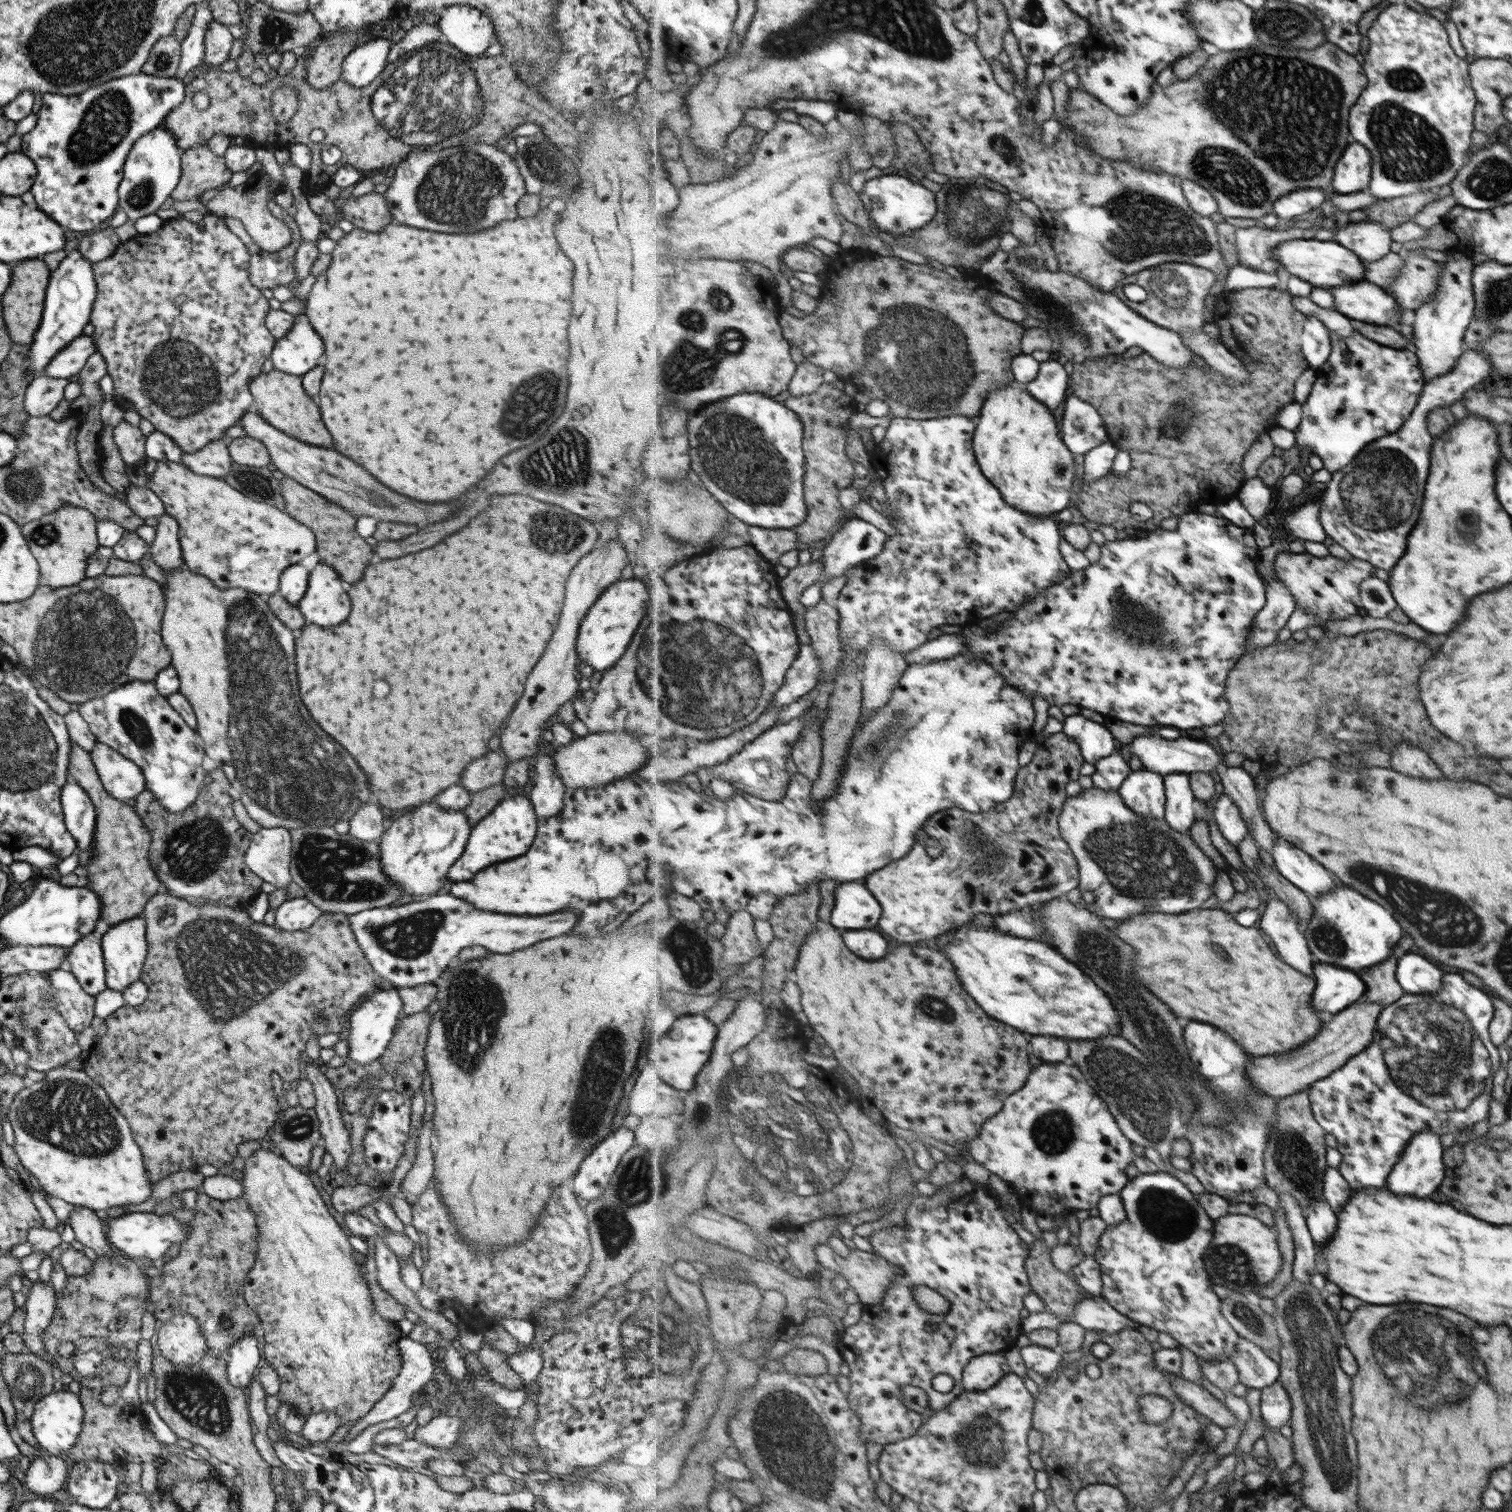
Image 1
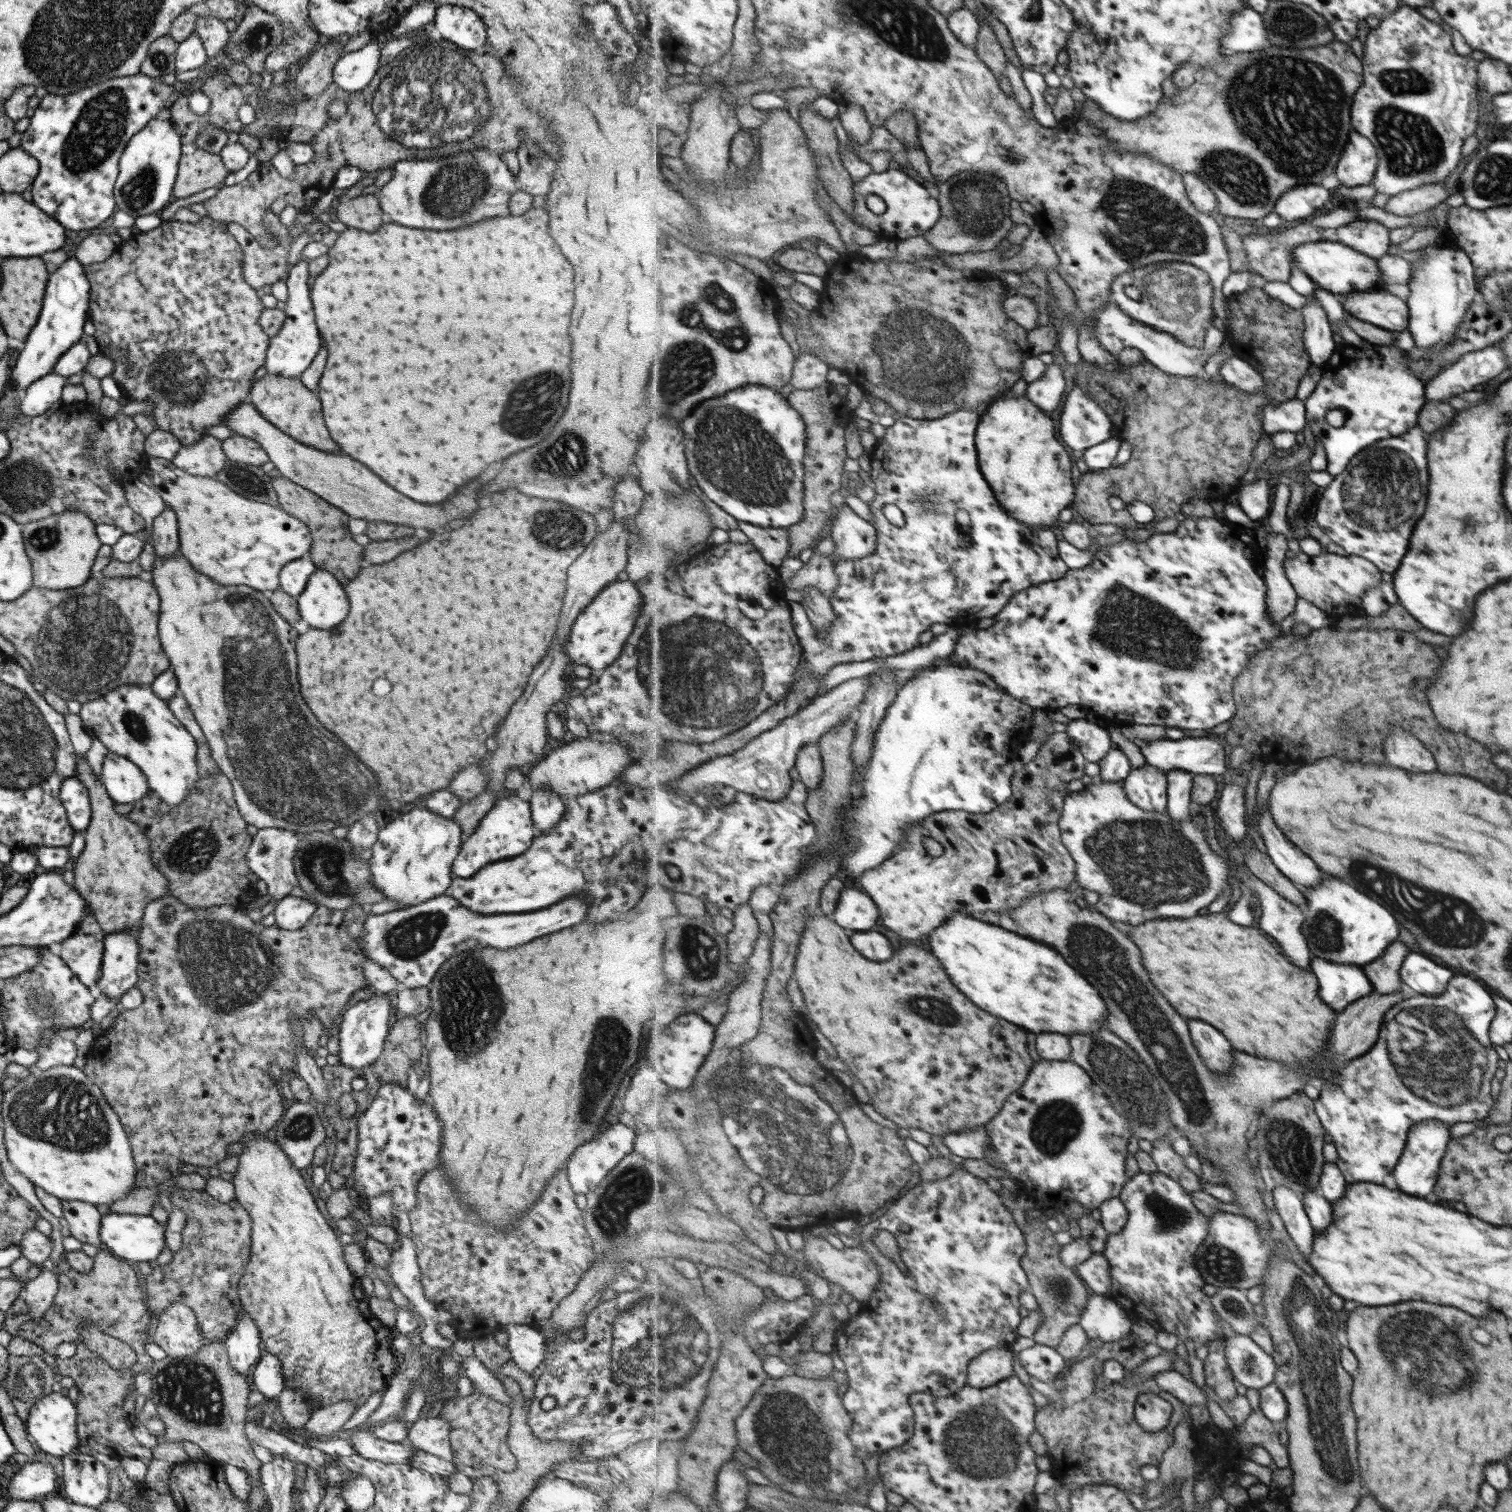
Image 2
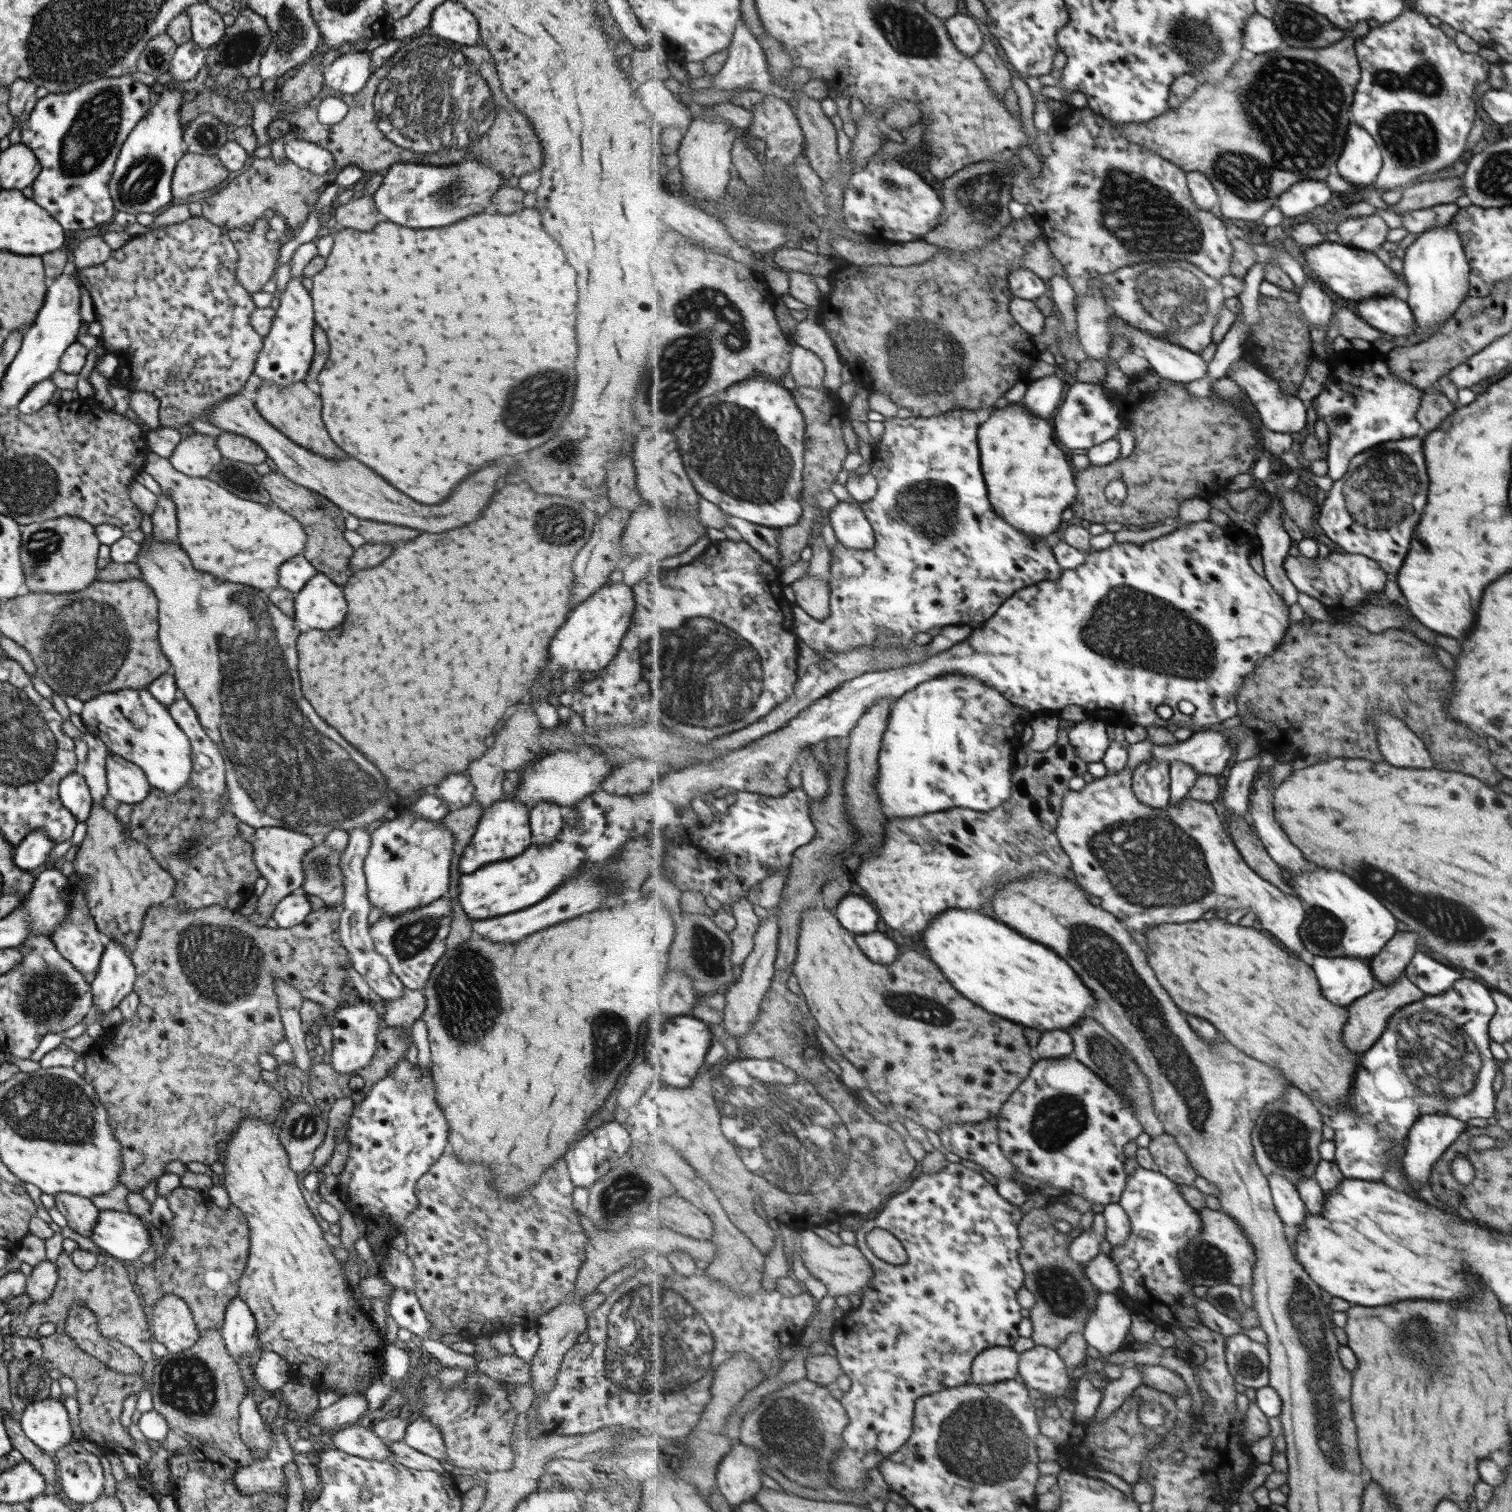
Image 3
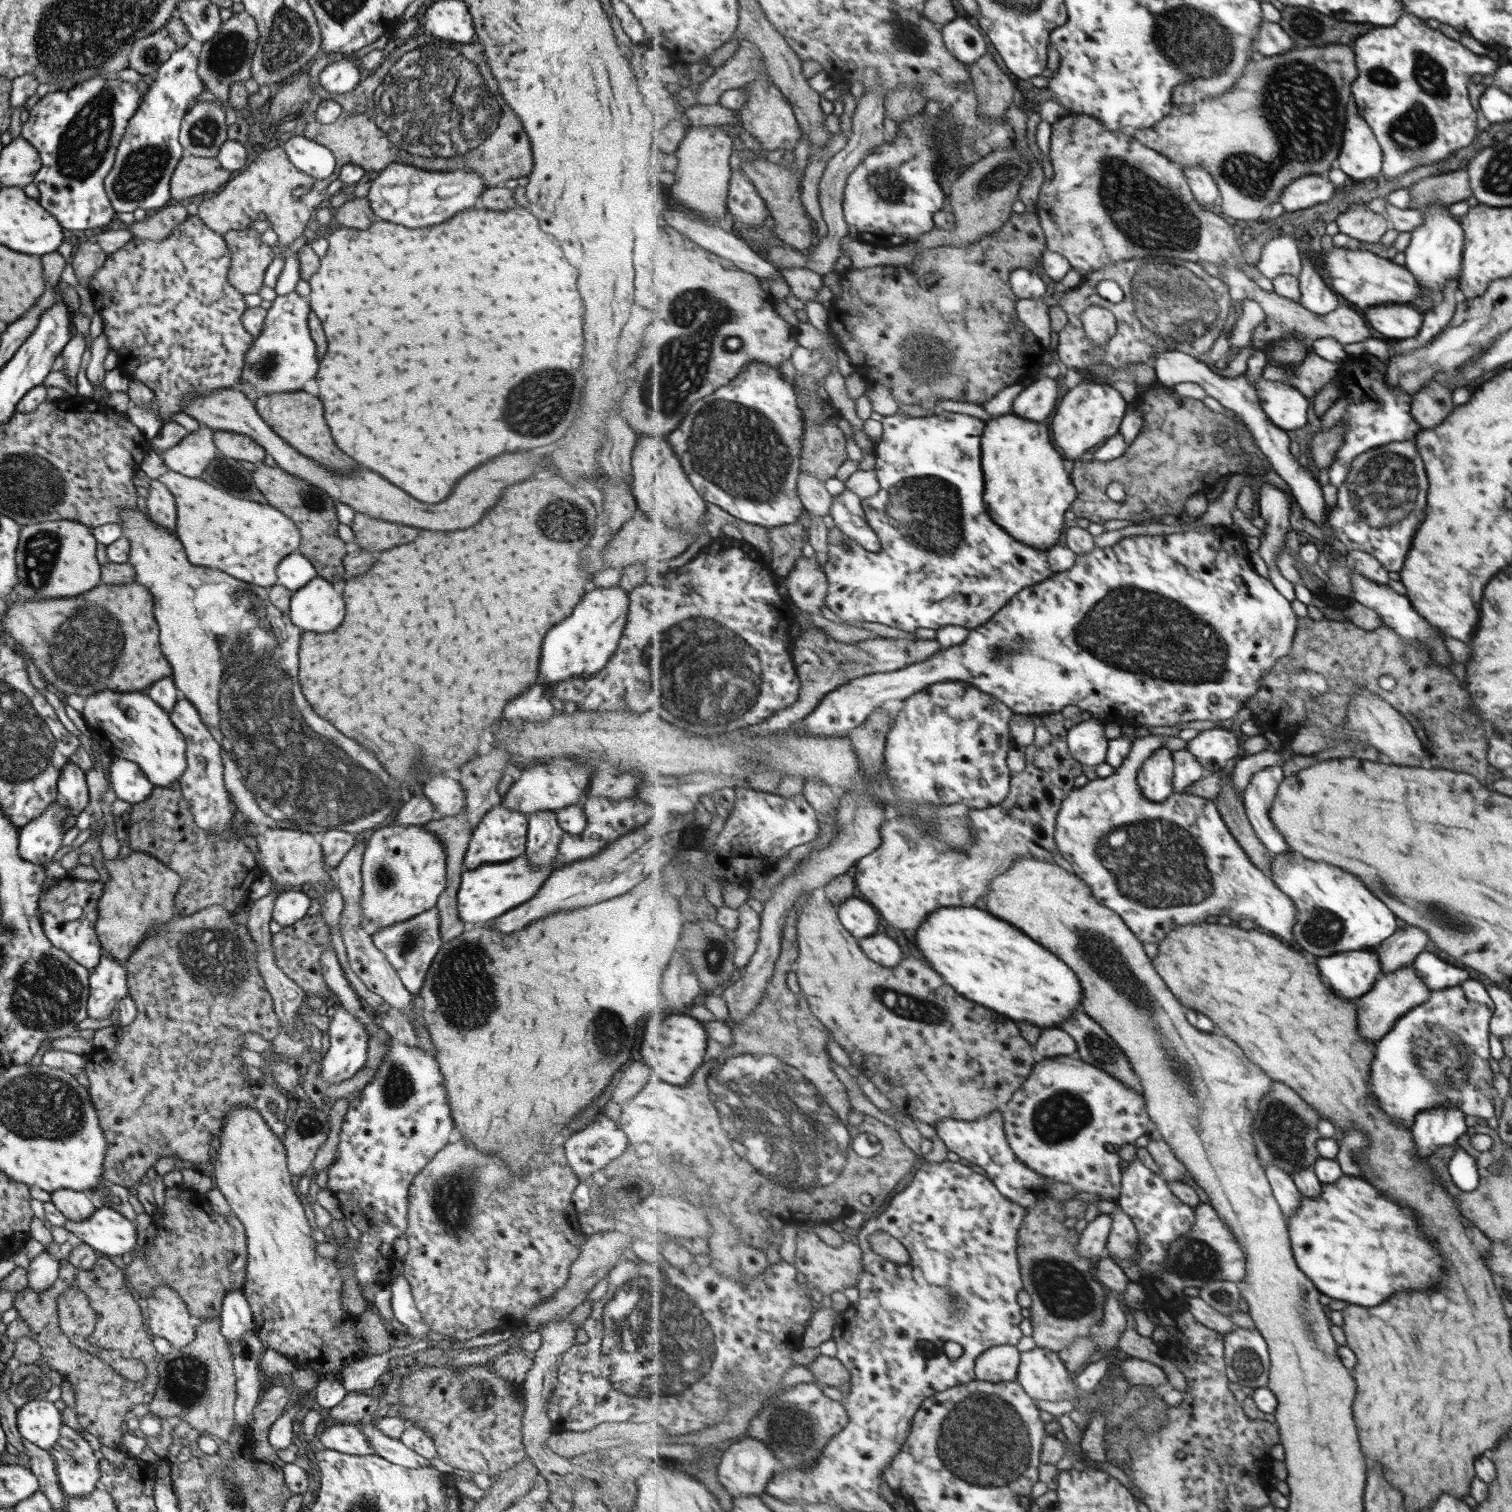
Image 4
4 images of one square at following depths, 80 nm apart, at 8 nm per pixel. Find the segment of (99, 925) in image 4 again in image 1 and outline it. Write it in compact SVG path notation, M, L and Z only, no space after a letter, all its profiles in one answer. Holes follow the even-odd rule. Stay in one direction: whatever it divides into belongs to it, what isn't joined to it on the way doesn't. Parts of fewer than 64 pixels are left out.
M72 740L70 742L70 761L68 761L68 779L70 782L78 784L88 794L96 810L96 829L93 834L92 849L93 859L83 864L83 867L88 877L88 884L84 887L92 890L100 899L100 918L111 927L125 920L141 916L148 899L163 890L162 882L156 877L156 872L149 861L149 851L152 848L148 829L144 827L142 819L136 815L134 808L127 806L124 801L112 798L106 793L94 768L90 753L77 746Z

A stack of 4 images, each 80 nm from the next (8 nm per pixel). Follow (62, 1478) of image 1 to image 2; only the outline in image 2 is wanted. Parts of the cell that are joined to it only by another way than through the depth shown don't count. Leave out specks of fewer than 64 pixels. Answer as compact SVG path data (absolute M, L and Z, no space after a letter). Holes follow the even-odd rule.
M31 1459L23 1468L17 1469L4 1486L12 1500L38 1500L56 1491L54 1467L43 1459Z

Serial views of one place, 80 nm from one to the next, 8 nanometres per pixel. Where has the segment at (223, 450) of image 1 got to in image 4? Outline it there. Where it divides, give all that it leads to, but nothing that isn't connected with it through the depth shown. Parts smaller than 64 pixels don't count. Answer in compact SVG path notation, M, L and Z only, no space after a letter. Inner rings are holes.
M200 426L188 434L172 448L158 452L164 464L174 472L200 478L204 469L214 456L216 456L216 445L213 441L215 431L210 427Z

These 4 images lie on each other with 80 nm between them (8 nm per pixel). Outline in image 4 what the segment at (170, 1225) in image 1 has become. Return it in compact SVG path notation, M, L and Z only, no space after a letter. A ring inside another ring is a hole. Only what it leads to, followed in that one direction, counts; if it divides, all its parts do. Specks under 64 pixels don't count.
M107 1206L97 1208L90 1218L80 1222L66 1219L64 1228L72 1233L76 1243L88 1244L111 1258L121 1258L134 1251L138 1239L136 1226Z

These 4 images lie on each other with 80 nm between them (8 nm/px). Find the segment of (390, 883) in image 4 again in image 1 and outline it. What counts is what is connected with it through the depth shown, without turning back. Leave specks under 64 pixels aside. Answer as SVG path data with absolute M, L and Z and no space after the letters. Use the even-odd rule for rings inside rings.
M429 801L393 821L379 841L378 857L383 873L404 895L424 897L444 891L449 885L449 868L464 852L471 833L464 810L444 811Z

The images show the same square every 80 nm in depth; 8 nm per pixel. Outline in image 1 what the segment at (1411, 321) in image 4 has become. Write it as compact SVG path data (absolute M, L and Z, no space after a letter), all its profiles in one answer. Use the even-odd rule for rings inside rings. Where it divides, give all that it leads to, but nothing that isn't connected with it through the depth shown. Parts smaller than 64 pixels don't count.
M1364 281L1330 290L1336 310L1348 319L1390 326L1400 326L1402 306L1379 285Z

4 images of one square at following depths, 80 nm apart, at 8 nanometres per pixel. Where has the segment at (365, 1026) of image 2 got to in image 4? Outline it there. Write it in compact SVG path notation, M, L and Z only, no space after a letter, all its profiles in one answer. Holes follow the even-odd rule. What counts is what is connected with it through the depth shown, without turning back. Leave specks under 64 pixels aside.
M336 1005L336 1013L330 1022L329 1030L330 1047L325 1053L325 1057L316 1058L319 1065L319 1076L325 1080L327 1084L336 1084L344 1082L352 1078L365 1064L368 1058L368 1041L370 1036L364 1029L364 1023L360 1023L358 1019L345 1008Z

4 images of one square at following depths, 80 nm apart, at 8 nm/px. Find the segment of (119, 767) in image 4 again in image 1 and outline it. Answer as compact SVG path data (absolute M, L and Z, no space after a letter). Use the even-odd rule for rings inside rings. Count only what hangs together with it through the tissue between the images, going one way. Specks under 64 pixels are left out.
M96 742L90 758L103 788L112 798L130 800L145 790L145 778L139 767L117 750Z

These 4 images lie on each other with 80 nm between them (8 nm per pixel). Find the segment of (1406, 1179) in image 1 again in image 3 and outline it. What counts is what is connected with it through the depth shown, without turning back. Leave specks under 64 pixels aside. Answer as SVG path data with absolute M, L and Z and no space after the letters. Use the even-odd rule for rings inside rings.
M1424 1115L1419 1116L1418 1122L1411 1127L1407 1135L1405 1148L1408 1148L1408 1156L1404 1156L1404 1168L1408 1170L1408 1180L1412 1180L1414 1188L1428 1186L1430 1168L1438 1160L1444 1151L1465 1131L1466 1122L1454 1115Z

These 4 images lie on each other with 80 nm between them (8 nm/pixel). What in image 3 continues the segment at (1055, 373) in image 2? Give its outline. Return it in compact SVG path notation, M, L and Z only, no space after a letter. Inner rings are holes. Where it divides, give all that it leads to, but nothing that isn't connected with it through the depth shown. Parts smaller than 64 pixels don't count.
M1057 374L1045 376L1044 378L1030 381L1028 392L1022 401L1032 413L1048 418L1056 410L1060 409L1060 404L1066 394L1066 382Z

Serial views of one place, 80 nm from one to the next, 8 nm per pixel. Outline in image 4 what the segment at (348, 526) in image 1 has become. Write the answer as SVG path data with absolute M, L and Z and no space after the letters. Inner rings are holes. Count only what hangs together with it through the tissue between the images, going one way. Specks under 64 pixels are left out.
M258 462L257 465L258 468L252 472L252 480L267 502L282 511L299 528L302 537L298 551L314 565L318 576L328 582L348 580L343 558L351 547L339 538L337 528L340 522L336 517L334 499L323 488L304 482L283 468L270 467L264 462Z

